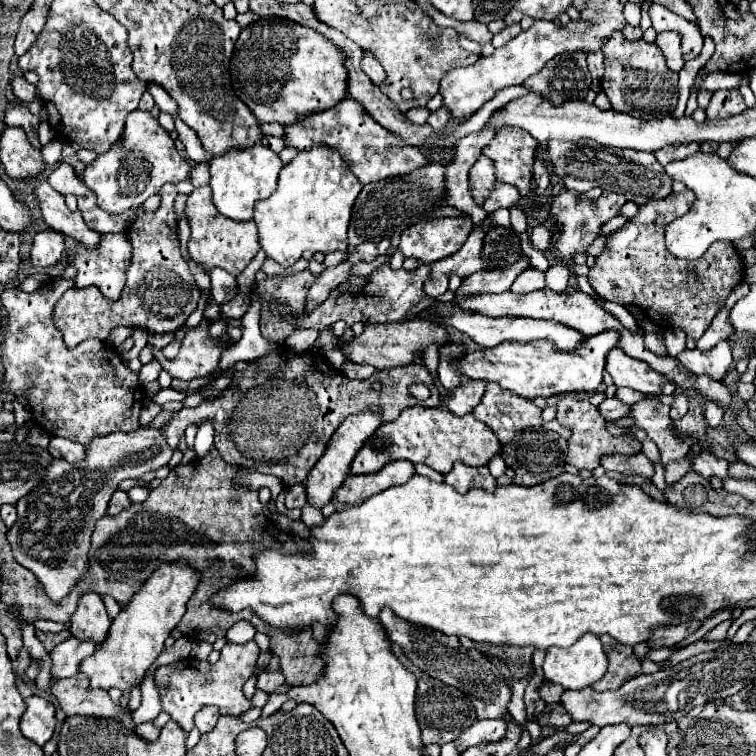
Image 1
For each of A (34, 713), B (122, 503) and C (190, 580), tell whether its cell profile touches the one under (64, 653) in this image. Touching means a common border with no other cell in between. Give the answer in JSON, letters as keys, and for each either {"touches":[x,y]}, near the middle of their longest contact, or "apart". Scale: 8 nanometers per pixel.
{"A":"apart","B":"apart","C":{"touches":[86,657]}}

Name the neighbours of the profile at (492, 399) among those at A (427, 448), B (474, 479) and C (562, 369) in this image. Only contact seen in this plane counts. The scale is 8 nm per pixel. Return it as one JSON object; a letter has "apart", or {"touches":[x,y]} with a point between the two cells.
{"A":{"touches":[488,428]},"B":"apart","C":{"touches":[510,390]}}

